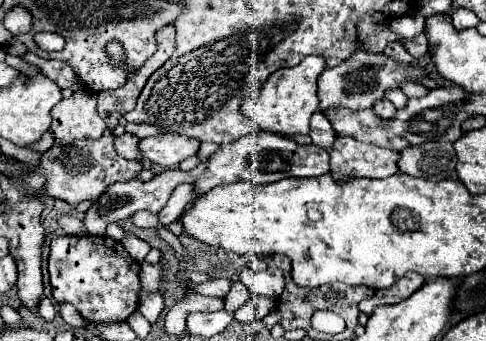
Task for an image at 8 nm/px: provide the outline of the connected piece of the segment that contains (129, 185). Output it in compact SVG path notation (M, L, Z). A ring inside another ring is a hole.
M208 158L206 160L202 160L194 170L190 170L190 172L182 172L182 170L164 170L164 172L160 172L158 176L154 176L150 182L142 182L142 180L132 180L132 182L122 182L122 184L116 184L116 186L110 186L108 188L108 194L104 194L104 198L100 198L98 202L94 202L92 204L92 208L86 212L86 216L84 216L84 224L86 224L86 228L88 228L88 232L90 234L94 234L94 236L102 236L104 232L106 232L106 226L110 224L110 222L118 222L118 220L122 220L122 218L128 218L128 216L132 216L134 212L138 212L138 210L150 210L150 212L160 212L164 206L166 206L166 202L168 202L168 198L172 196L172 192L174 192L174 188L178 186L178 184L184 184L184 182L196 182L198 178L200 178L200 174L206 170L206 166L208 166Z

